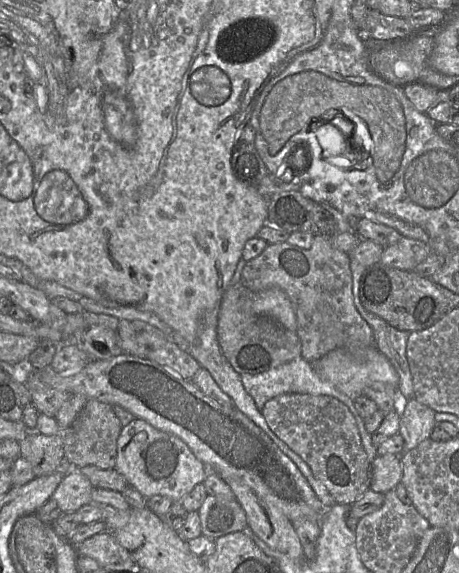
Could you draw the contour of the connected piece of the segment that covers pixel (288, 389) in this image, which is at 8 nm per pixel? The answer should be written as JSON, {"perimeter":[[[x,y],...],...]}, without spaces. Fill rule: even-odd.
{"perimeter":[[[298,357],[288,363],[282,364],[278,367],[272,368],[262,373],[241,374],[240,379],[246,392],[253,398],[258,410],[260,411],[263,409],[265,403],[268,400],[275,396],[286,393],[327,395],[338,399],[349,408],[356,420],[362,444],[366,451],[369,462],[372,464],[374,459],[378,456],[377,447],[372,441],[372,434],[366,431],[365,421],[359,415],[355,407],[354,401],[347,395],[338,391],[330,382],[323,380],[315,371],[313,363],[306,361],[302,357]]]}

